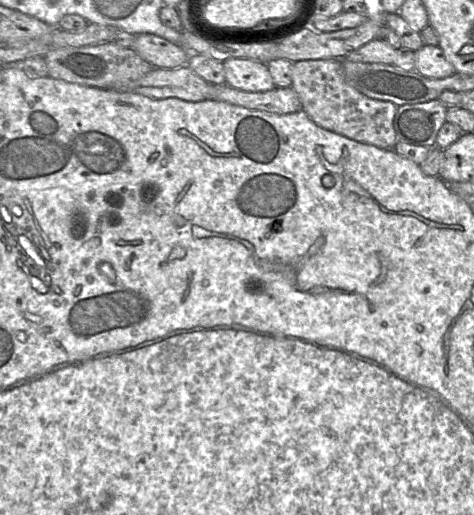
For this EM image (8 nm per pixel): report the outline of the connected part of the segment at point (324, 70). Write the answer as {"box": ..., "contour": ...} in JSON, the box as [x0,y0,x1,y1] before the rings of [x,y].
{"box":[291,59,397,149],"contour":[[[308,59],[292,62],[291,87],[297,93],[302,110],[318,126],[352,140],[382,149],[394,149],[397,142],[393,126],[397,107],[390,101],[367,97],[349,85],[341,59]]]}

